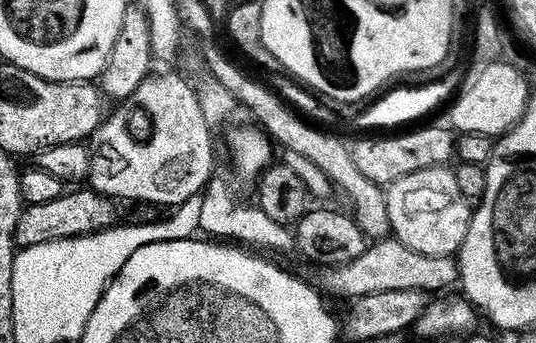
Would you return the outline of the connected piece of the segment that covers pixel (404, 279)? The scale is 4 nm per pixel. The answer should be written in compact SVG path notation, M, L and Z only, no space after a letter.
M389 236L373 241L362 252L362 256L350 260L350 264L325 266L319 273L319 285L325 295L333 294L336 298L355 300L362 296L370 296L370 292L394 292L398 288L414 288L425 292L440 290L457 281L459 265L450 256L431 257L418 254L408 249L399 239Z

